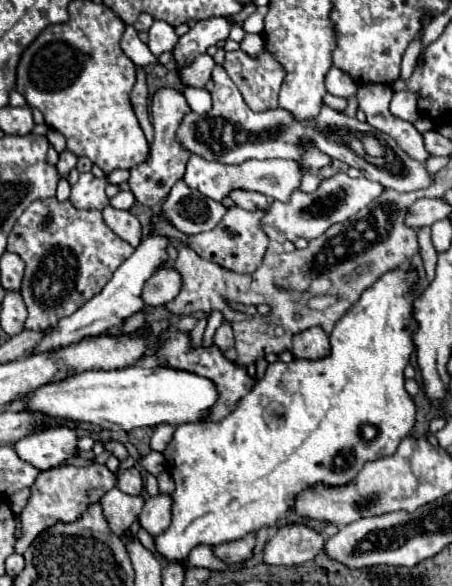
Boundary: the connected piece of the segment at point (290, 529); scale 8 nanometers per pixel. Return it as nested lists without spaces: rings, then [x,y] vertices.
[[[286,525],[264,547],[264,563],[298,565],[314,559],[324,547],[324,539],[308,525]]]

